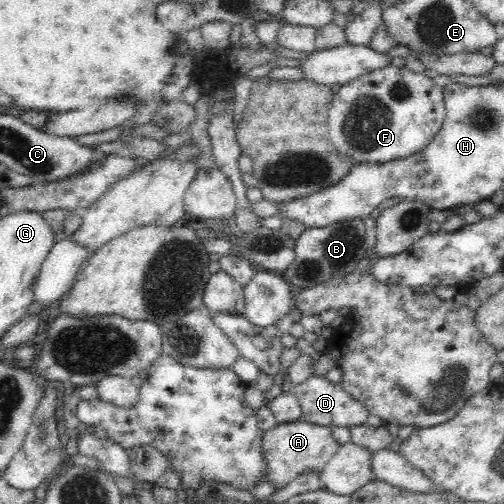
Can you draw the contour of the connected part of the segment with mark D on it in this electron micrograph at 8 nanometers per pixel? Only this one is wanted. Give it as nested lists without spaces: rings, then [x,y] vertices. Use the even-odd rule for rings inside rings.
[[[313,374],[308,380],[292,389],[302,410],[306,422],[317,426],[348,427],[367,423],[370,412],[352,396],[349,396],[340,383],[332,383],[325,376]]]

